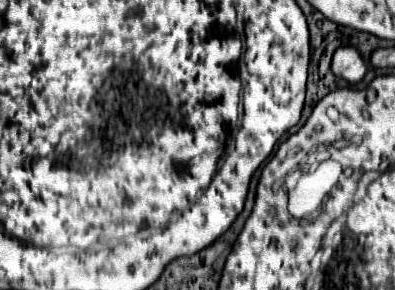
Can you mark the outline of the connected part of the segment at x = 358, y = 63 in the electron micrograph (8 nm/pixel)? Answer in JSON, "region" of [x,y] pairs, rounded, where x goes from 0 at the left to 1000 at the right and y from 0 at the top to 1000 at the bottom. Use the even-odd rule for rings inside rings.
{"region":[[[856,162],[841,203],[841,245],[851,266],[876,272],[881,286],[911,286],[927,259],[927,217],[901,162]]]}

